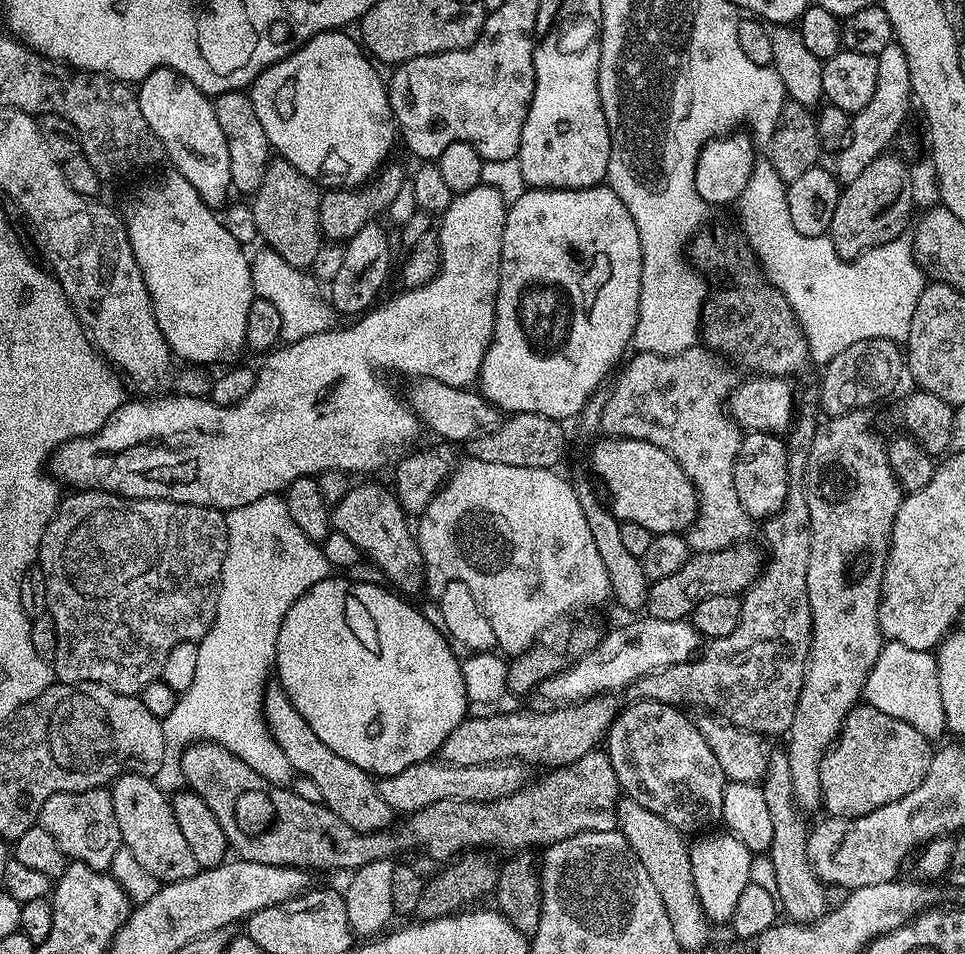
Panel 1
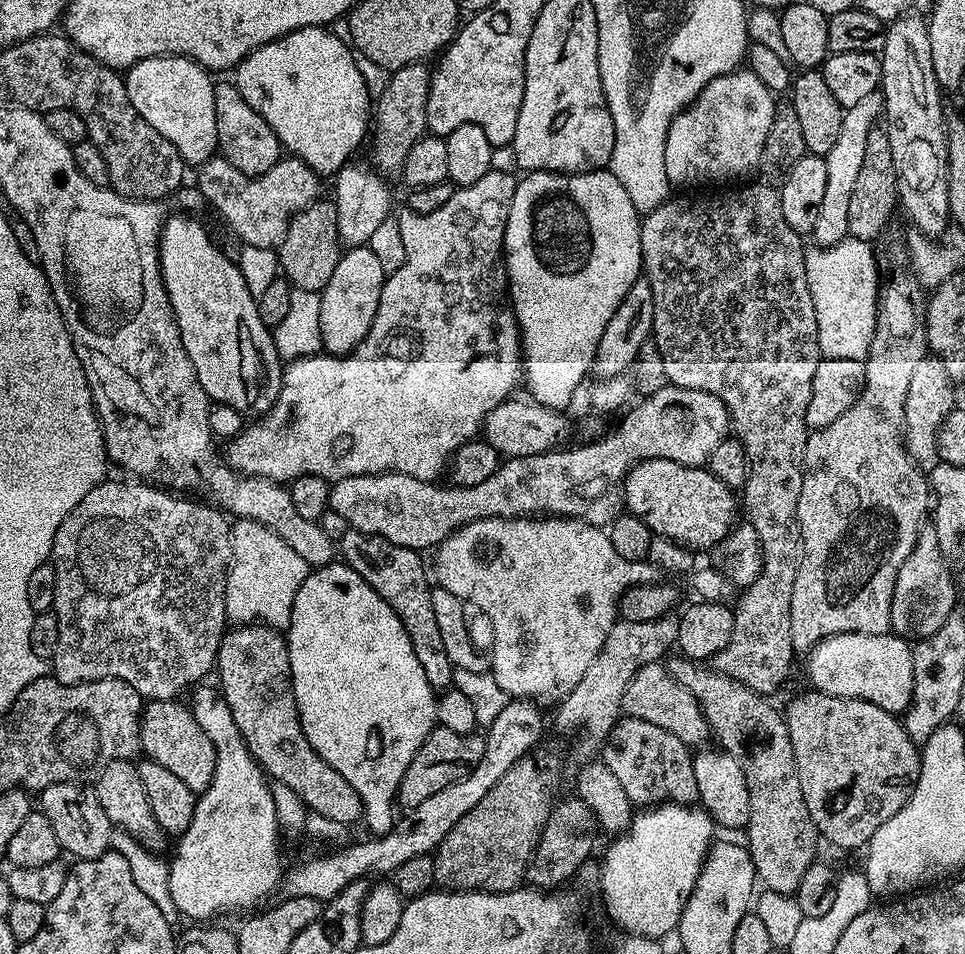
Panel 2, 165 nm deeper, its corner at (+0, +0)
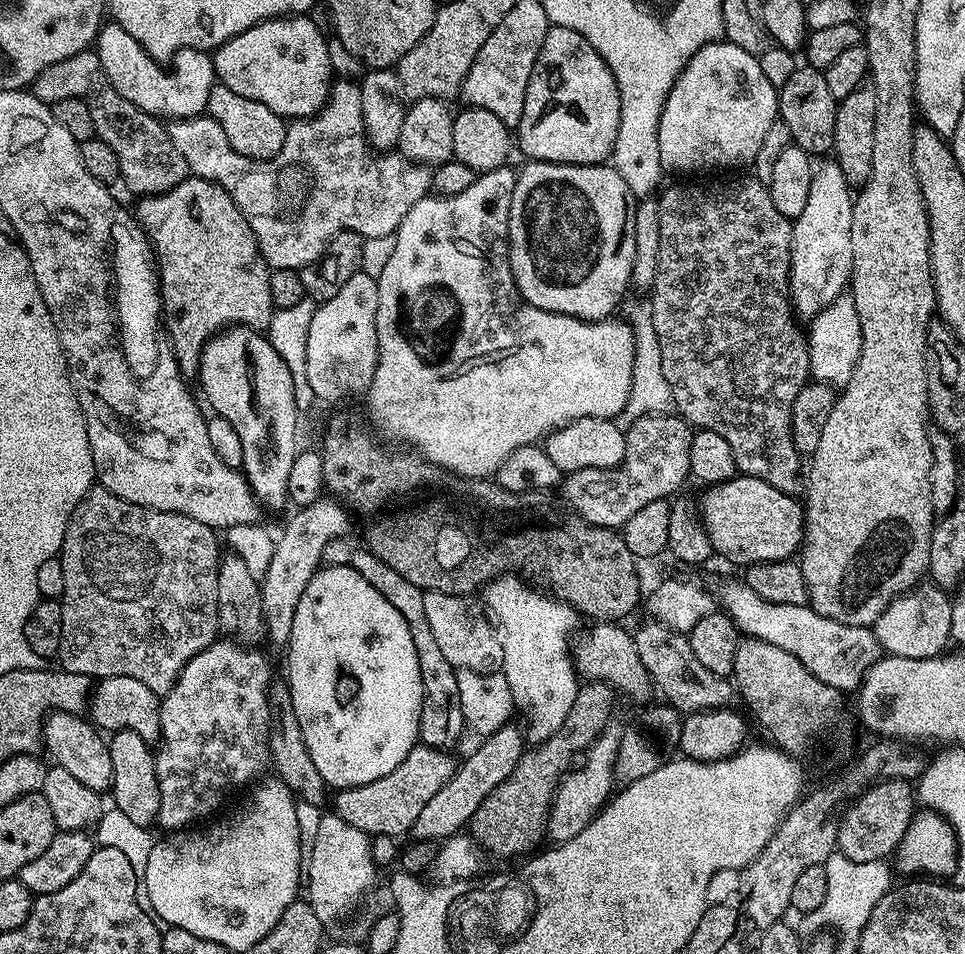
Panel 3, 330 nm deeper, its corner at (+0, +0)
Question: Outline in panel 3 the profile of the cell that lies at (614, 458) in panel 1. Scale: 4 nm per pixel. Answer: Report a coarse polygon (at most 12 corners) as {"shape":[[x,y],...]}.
{"shape":[[737,474],[711,485],[698,516],[732,564],[791,560],[804,504]]}

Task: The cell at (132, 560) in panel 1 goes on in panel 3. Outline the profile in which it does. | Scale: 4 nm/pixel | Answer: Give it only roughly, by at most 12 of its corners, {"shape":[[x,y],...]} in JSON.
{"shape":[[93,486],[59,667],[170,691],[218,636],[210,526]]}

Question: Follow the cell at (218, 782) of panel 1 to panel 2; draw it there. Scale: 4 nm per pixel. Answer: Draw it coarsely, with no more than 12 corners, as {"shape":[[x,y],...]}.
{"shape":[[148,700],[140,751],[197,794],[216,748],[187,703]]}

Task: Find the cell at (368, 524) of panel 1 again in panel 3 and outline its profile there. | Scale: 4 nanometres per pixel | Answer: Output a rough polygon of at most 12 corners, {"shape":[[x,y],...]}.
{"shape":[[373,552],[350,565],[410,626],[422,674],[419,743],[466,732],[456,669],[426,622],[424,592]]}

